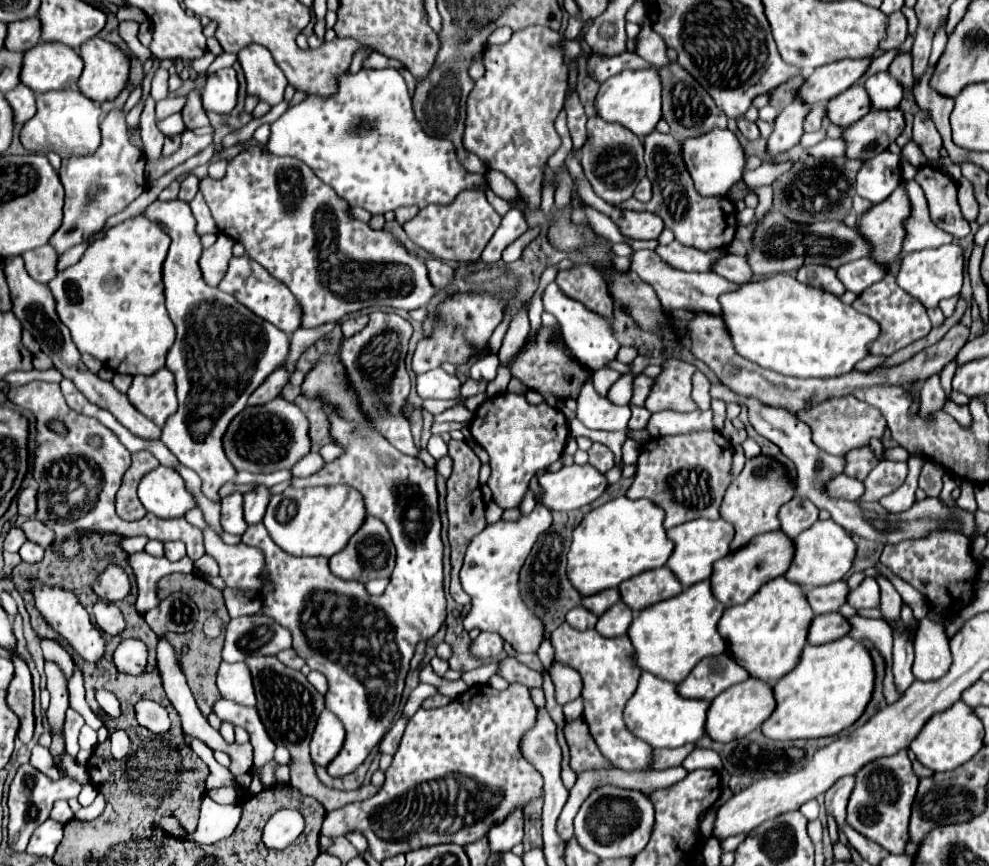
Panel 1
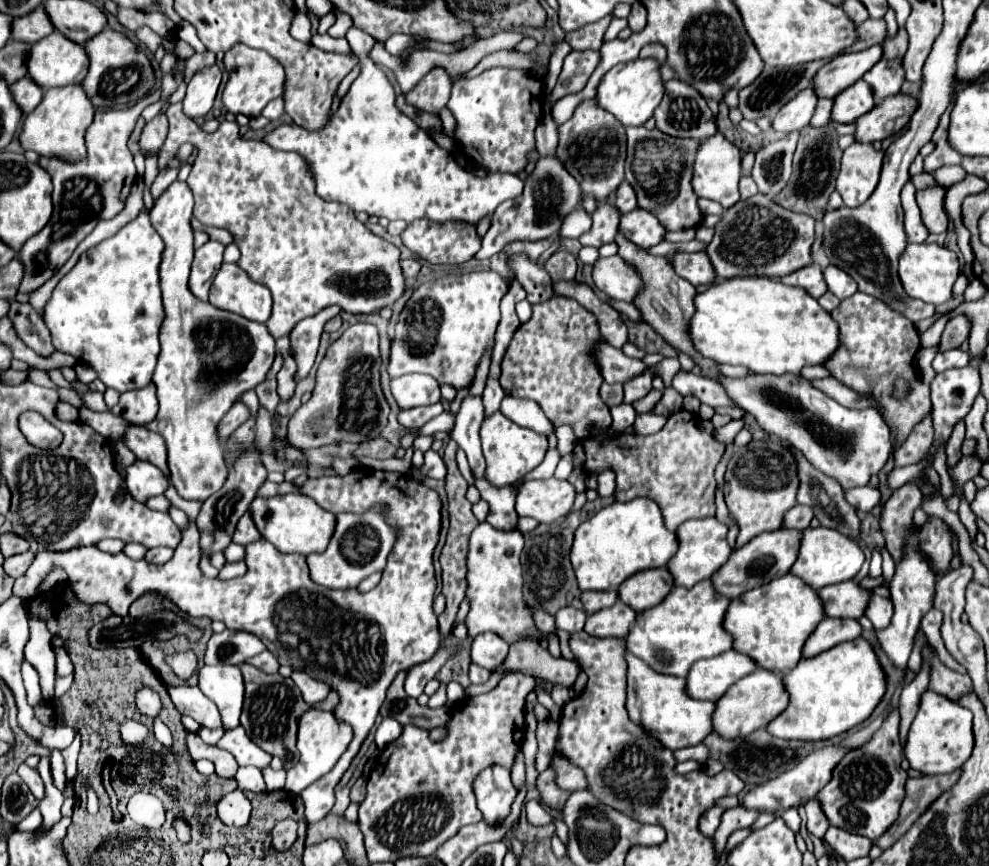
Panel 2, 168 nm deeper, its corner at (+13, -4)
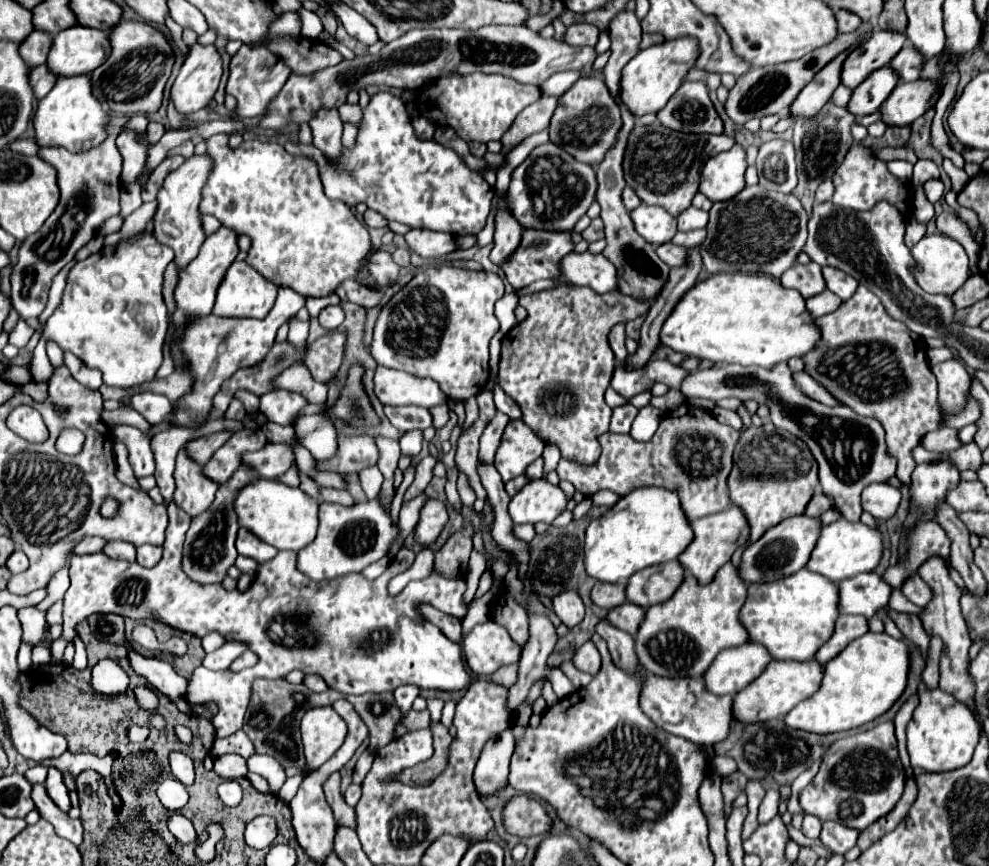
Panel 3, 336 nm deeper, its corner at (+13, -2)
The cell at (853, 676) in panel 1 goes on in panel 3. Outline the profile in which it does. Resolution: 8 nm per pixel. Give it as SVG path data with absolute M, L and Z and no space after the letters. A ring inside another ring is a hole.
M865 633L851 641L835 659L825 665L825 677L815 695L801 701L785 717L785 723L795 729L813 733L835 733L857 729L891 709L907 687L911 649L907 643L889 637L887 633Z

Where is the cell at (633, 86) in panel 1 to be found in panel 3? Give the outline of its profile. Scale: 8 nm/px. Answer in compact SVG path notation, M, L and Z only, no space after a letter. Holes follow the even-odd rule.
M679 37L659 45L651 45L649 49L639 51L623 69L621 77L621 99L629 107L635 117L643 117L647 113L657 113L665 107L671 95L685 81L689 69L699 59L699 43L695 37Z

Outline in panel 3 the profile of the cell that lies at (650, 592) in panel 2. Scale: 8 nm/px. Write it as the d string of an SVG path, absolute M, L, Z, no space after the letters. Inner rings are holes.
M679 561L659 563L635 573L627 581L627 599L643 609L667 601L683 583L683 567Z

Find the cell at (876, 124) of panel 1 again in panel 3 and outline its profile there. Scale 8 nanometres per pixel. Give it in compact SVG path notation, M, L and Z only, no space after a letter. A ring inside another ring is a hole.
M917 79L911 83L899 83L881 107L883 123L889 127L911 125L927 109L931 109L941 97L941 81Z

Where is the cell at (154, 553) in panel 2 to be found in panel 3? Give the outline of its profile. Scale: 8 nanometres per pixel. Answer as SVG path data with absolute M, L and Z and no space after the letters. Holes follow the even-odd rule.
M143 545L137 549L137 563L143 567L153 567L159 563L163 549L155 545Z

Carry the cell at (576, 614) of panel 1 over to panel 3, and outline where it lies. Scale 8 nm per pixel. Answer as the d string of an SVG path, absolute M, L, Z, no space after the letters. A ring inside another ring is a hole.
M575 591L559 593L559 597L553 599L553 607L555 607L555 615L559 617L559 621L565 623L569 629L579 625L585 615L585 605L583 605L579 593L575 593Z

